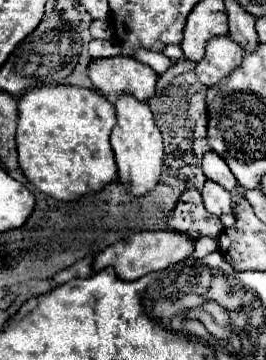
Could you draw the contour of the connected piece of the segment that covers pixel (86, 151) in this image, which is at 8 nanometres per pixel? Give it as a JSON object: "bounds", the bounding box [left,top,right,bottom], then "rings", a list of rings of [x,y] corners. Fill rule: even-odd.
{"bounds":[17,84,117,201],"rings":[[[63,84],[31,89],[21,97],[17,123],[19,167],[41,193],[61,201],[75,201],[85,193],[99,191],[117,175],[109,145],[111,131],[101,125],[95,111],[99,101],[101,95],[93,89]]]}

